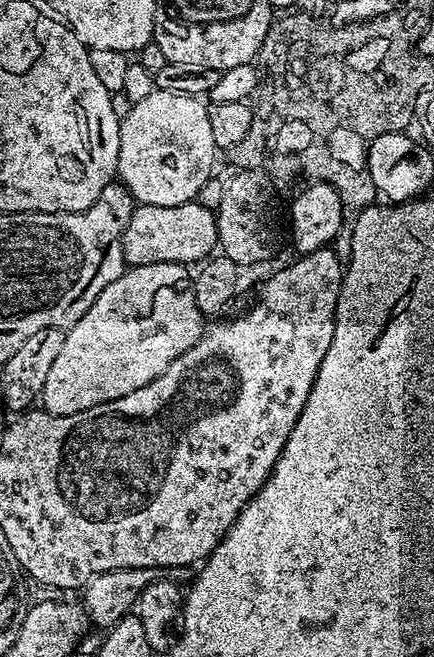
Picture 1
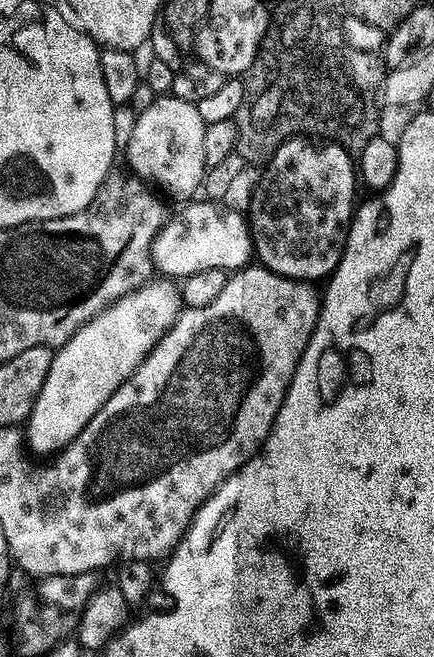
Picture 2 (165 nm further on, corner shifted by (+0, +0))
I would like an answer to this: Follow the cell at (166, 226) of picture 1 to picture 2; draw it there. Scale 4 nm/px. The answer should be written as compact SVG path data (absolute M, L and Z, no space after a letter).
M188 202L181 212L167 217L152 239L152 262L157 273L168 278L198 274L198 270L239 270L253 259L254 245L247 219L236 212L223 212L212 202Z

